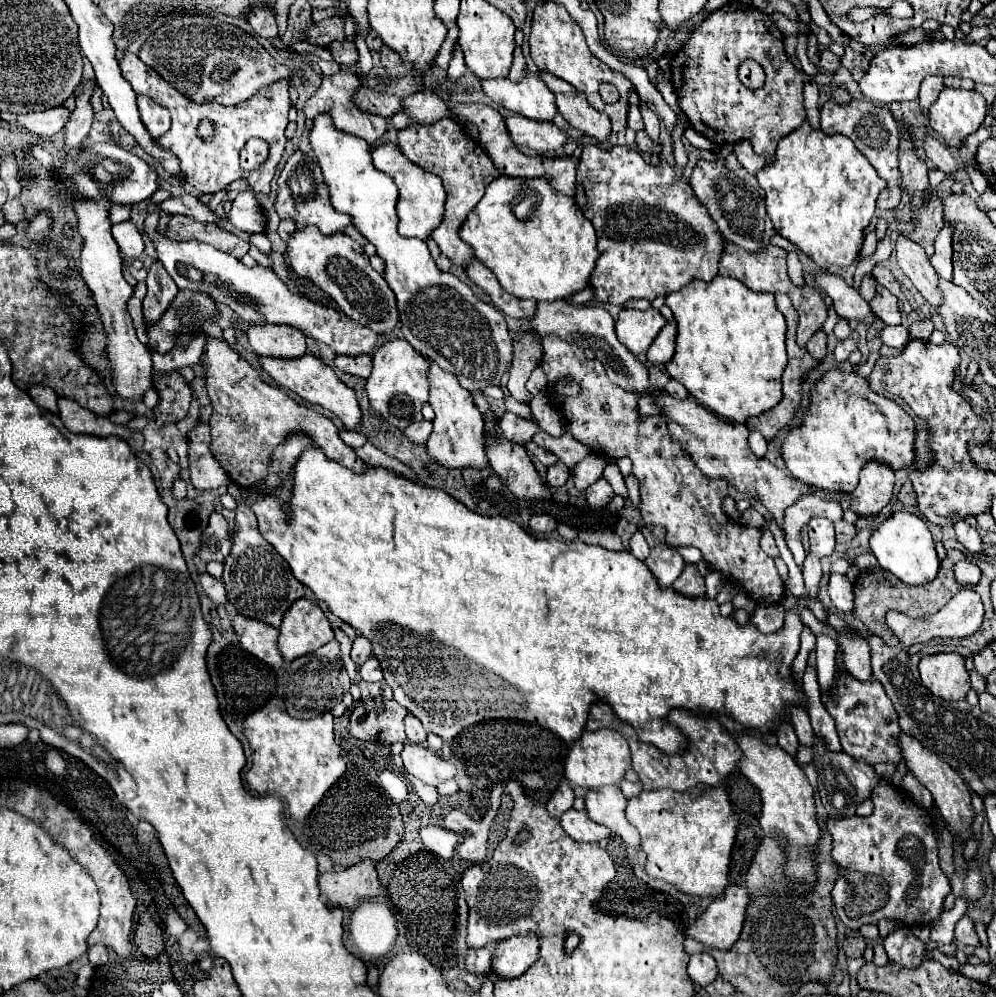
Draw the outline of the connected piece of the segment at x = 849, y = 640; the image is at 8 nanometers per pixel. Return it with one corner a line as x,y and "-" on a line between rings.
843,630
837,634
839,650
843,654
843,664
847,672
861,682
867,682
871,678
871,662
869,662
869,644
863,636

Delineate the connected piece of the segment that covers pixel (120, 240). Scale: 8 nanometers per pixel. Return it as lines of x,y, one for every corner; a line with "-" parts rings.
125,220
125,222
119,222
119,224
113,224
113,238
119,246
119,250
129,256
129,258
139,258
145,250
145,244
143,244
143,238
139,234
139,230
135,228
135,224
131,220

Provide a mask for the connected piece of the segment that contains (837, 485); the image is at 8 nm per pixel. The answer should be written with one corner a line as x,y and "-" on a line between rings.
829,370
811,390
811,404
801,424
783,438
781,458
795,480
827,492
849,494
859,482
861,466
873,458
893,470
911,466
913,440
913,420
901,406
873,392
867,378

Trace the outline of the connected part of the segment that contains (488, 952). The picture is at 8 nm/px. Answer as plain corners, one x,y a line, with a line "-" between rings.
491,942
489,946
483,946
481,950
469,950
465,956
465,970
475,976
491,974
491,956
493,956
495,944
497,942

